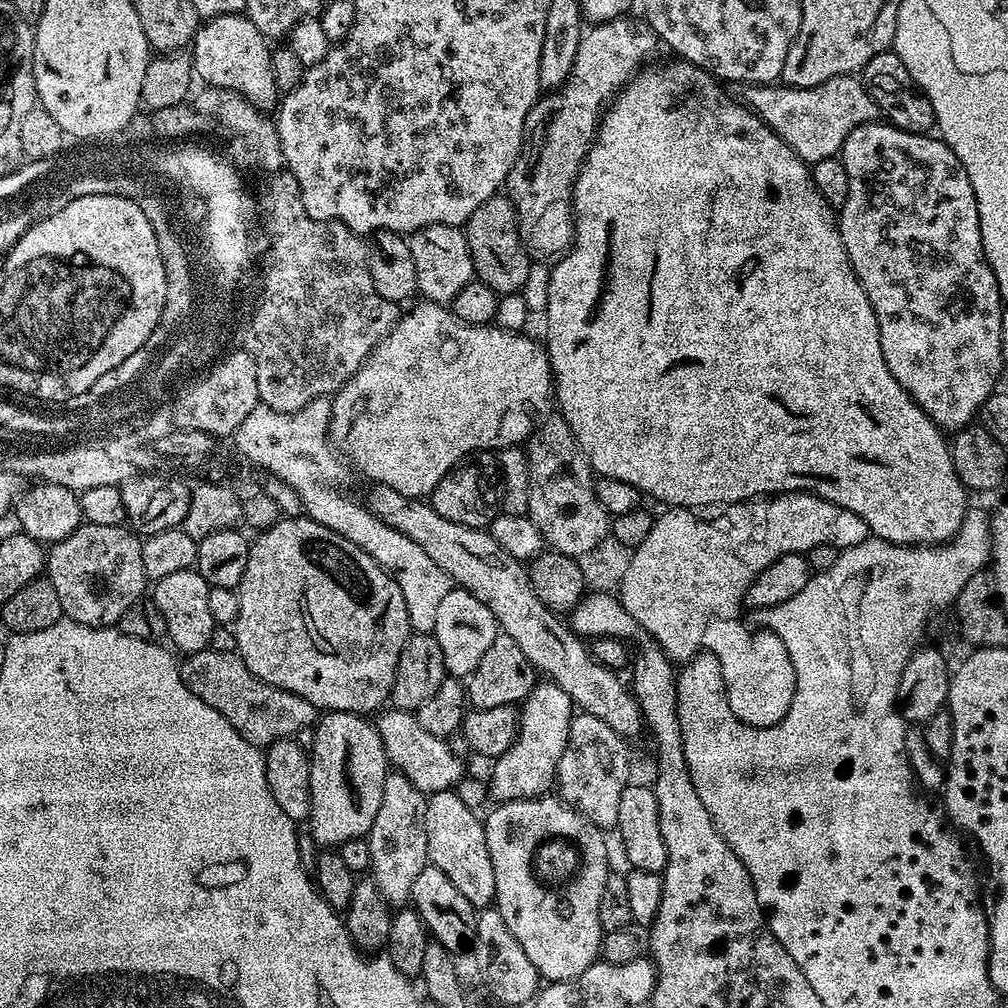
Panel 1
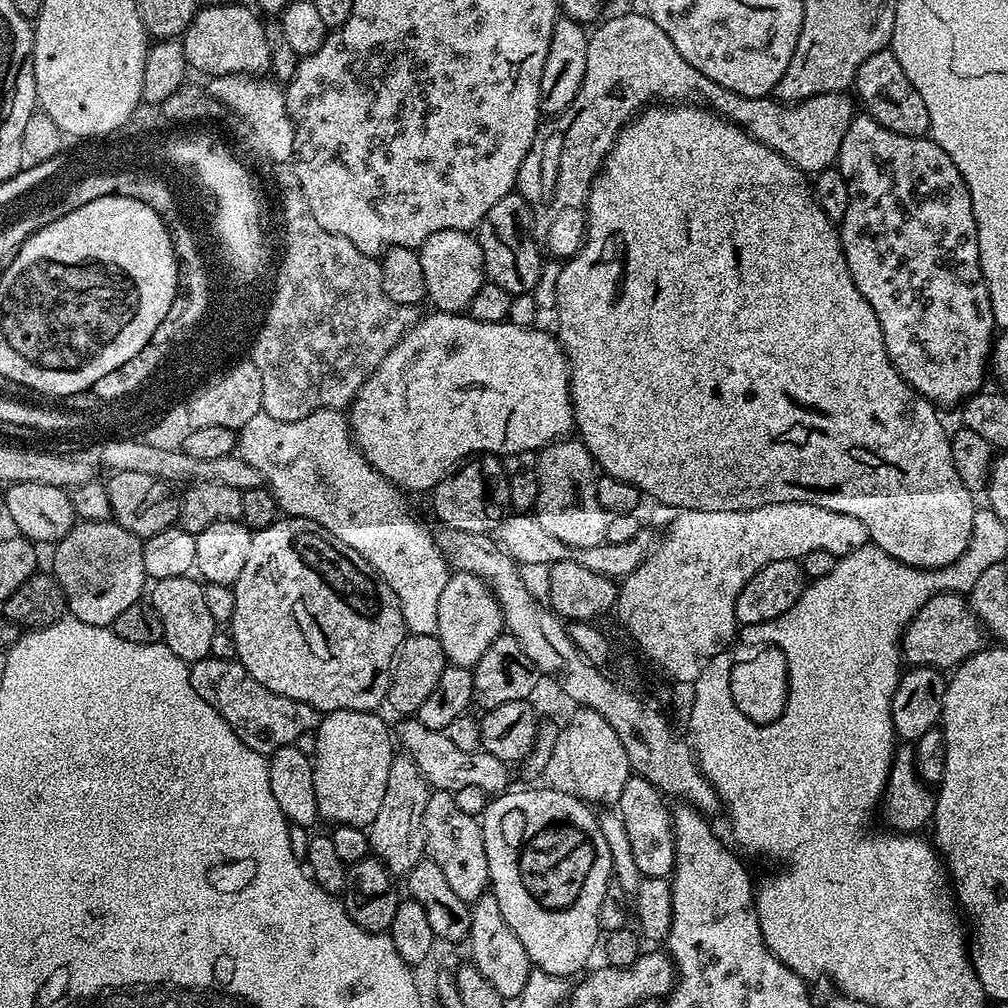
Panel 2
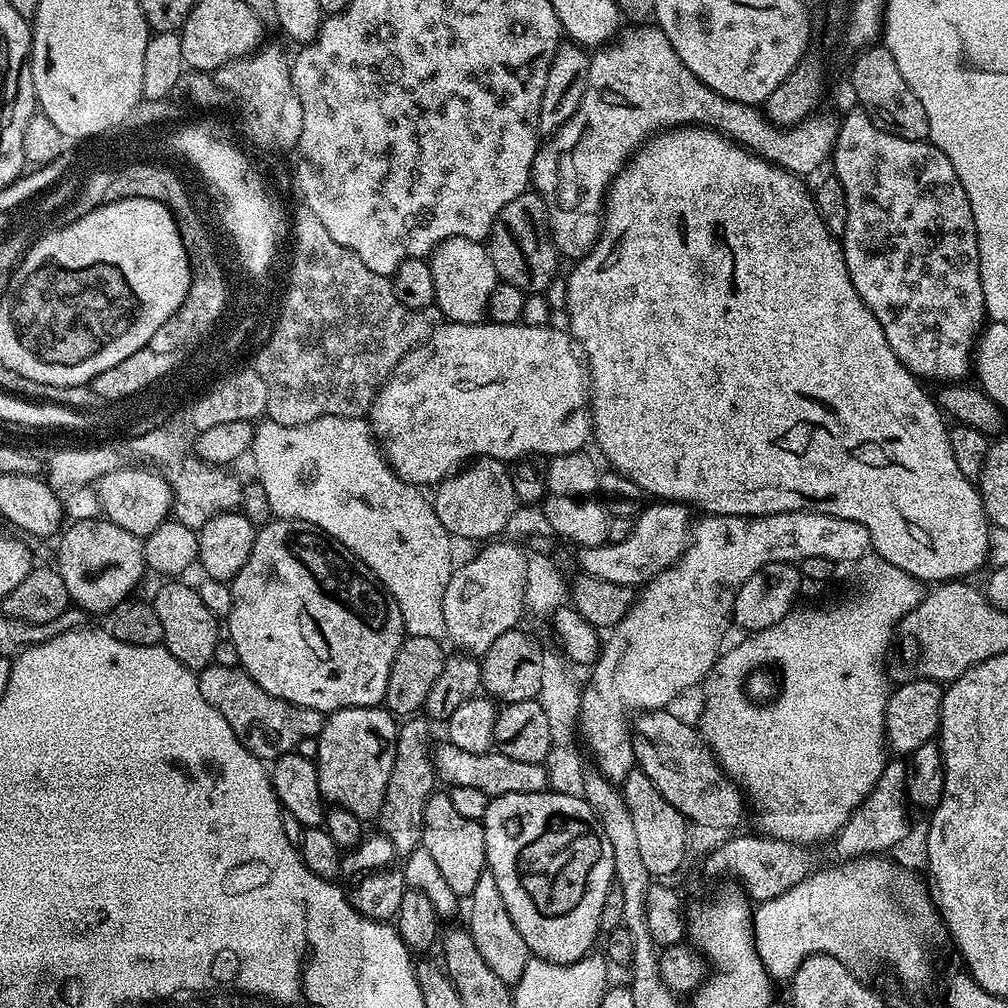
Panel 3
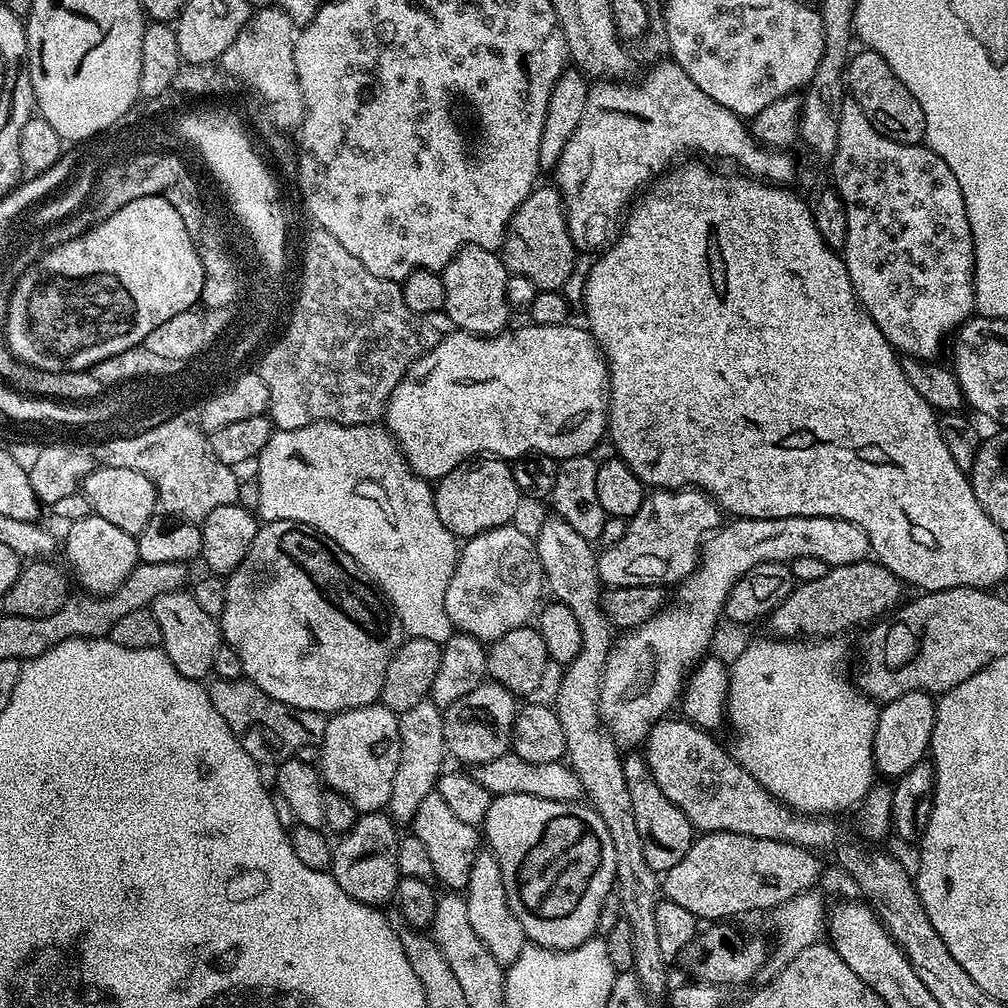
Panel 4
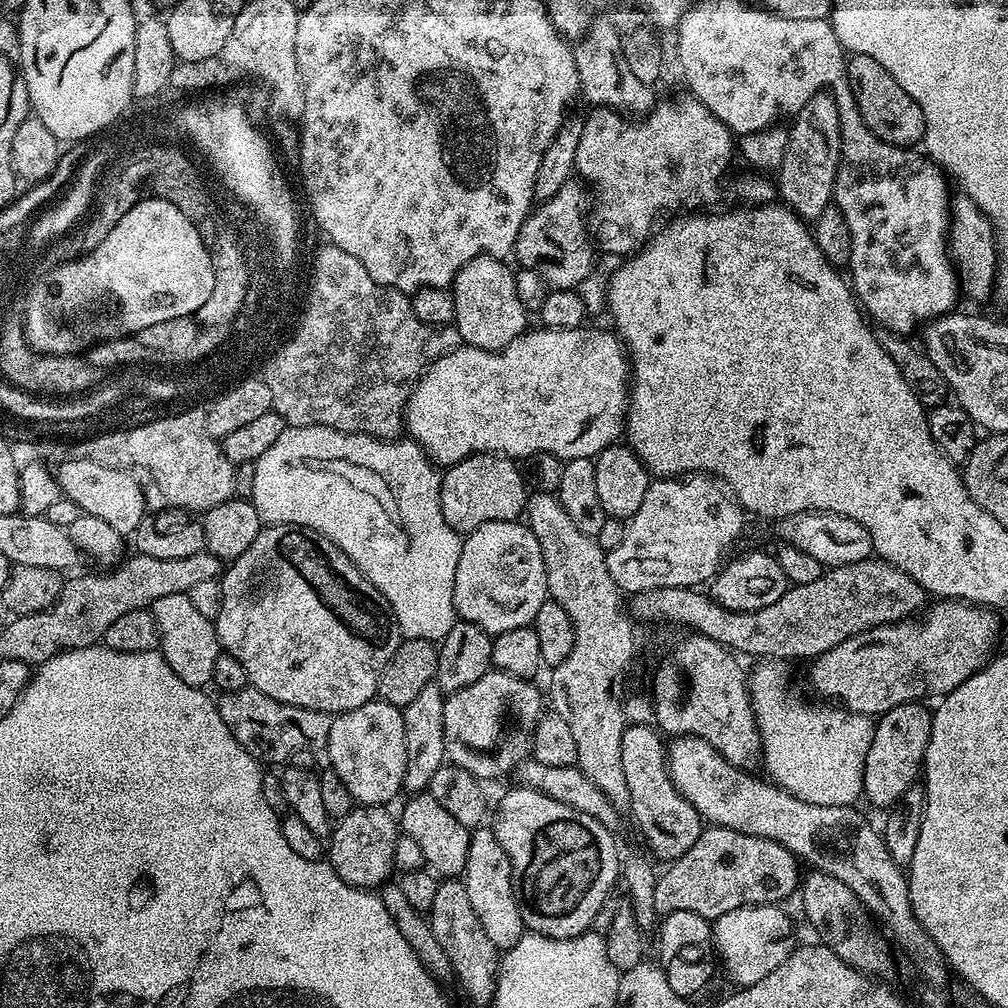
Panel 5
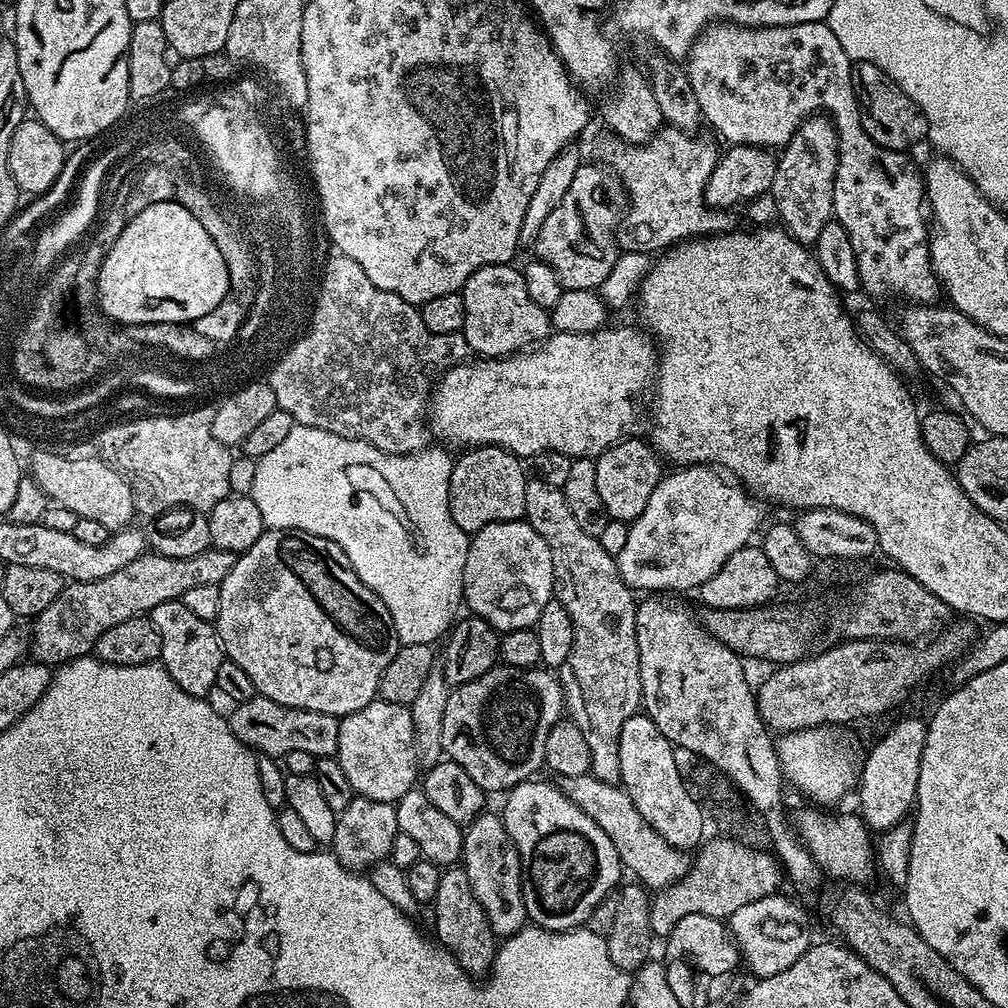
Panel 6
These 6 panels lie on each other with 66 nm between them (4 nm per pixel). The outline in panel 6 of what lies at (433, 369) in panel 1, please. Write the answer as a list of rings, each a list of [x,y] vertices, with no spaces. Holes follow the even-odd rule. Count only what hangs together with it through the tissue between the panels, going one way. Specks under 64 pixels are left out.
[[[612,327],[586,334],[556,332],[531,350],[454,365],[440,377],[432,394],[431,435],[448,446],[492,444],[521,458],[535,458],[542,450],[558,450],[573,458],[595,458],[610,445],[635,437],[650,408],[650,393],[658,376],[658,348],[647,331]]]

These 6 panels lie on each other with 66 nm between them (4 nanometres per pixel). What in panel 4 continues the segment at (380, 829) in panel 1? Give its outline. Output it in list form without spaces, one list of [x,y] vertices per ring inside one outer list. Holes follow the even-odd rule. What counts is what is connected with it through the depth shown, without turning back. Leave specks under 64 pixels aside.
[[[431,698],[410,706],[410,710],[399,713],[398,770],[394,770],[394,790],[390,790],[390,802],[386,812],[400,826],[411,825],[418,805],[426,799],[426,794],[437,791],[437,781],[445,771],[446,749],[444,747],[444,713]]]

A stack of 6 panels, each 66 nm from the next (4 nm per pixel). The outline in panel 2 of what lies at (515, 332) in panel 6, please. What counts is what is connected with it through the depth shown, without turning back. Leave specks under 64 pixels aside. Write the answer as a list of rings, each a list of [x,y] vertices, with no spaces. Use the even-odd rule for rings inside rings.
[[[438,230],[438,234],[430,234],[426,242],[422,242],[418,249],[422,262],[422,275],[426,278],[426,300],[437,312],[463,313],[470,306],[474,294],[486,282],[484,263],[482,262],[482,248],[478,246],[472,232],[459,232],[458,230]]]

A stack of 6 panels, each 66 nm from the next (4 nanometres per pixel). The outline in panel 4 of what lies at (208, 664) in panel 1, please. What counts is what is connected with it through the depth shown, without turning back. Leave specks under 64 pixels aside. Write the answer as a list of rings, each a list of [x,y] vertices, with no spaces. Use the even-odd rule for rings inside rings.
[[[247,678],[239,680],[213,679],[211,683],[212,685],[207,685],[206,688],[210,707],[215,710],[217,716],[221,716],[226,726],[230,726],[230,730],[234,734],[234,738],[238,738],[242,750],[246,754],[250,754],[250,758],[254,758],[257,764],[261,766],[278,765],[283,760],[293,759],[301,746],[314,746],[324,741],[328,725],[328,716],[325,713],[302,710],[290,706],[286,702],[278,702],[274,698],[270,698],[270,694],[263,692],[259,686]]]

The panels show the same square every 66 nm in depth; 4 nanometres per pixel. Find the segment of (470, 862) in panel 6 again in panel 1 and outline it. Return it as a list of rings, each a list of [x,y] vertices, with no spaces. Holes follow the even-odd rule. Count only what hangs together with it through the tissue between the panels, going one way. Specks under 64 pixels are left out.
[[[495,906],[483,909],[476,918],[476,937],[472,940],[471,951],[476,952],[476,968],[484,979],[486,987],[500,1004],[524,1004],[535,1001],[536,993],[542,987],[542,978],[536,973],[534,962],[526,958],[518,938],[510,934],[502,914]]]

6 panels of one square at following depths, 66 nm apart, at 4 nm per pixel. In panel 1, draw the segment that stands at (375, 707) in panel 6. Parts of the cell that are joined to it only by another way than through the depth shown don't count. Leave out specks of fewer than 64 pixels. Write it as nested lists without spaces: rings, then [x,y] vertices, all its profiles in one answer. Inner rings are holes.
[[[324,712],[314,729],[308,815],[312,837],[320,846],[339,846],[367,837],[378,806],[382,806],[382,790],[390,771],[375,723],[359,712]]]

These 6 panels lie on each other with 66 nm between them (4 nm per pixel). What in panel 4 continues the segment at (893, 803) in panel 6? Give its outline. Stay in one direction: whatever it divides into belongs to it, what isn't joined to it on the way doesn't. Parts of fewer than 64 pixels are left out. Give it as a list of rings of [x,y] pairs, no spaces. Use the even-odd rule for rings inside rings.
[[[927,692],[902,694],[902,698],[887,701],[880,708],[878,730],[874,734],[872,763],[875,771],[889,778],[906,774],[910,766],[929,755],[932,731],[936,721],[936,700]]]

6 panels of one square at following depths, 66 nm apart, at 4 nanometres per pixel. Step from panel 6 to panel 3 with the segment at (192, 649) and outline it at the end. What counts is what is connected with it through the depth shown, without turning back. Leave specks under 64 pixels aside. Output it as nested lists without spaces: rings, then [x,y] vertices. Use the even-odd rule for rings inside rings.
[[[164,582],[160,589],[156,592],[156,597],[150,600],[152,608],[158,614],[158,622],[162,622],[162,641],[163,647],[170,654],[174,654],[174,658],[178,662],[182,662],[184,668],[199,670],[208,667],[214,658],[214,646],[222,639],[222,628],[218,623],[216,616],[210,614],[210,610],[206,610],[202,598],[198,598],[195,587],[190,583],[180,584],[184,582]]]

